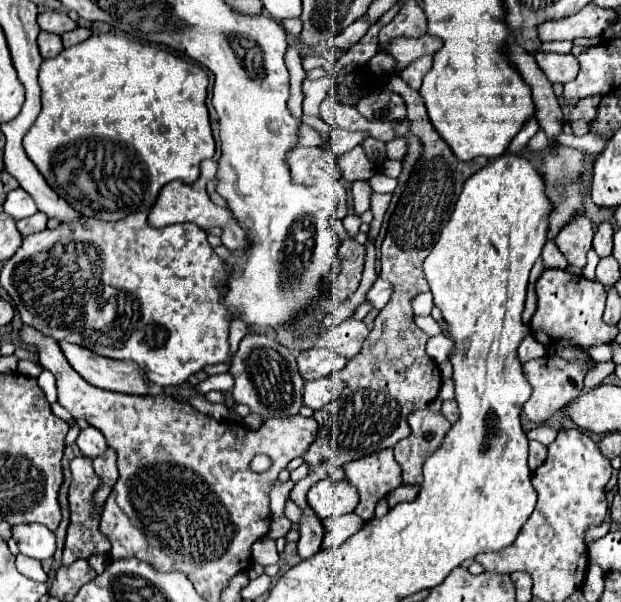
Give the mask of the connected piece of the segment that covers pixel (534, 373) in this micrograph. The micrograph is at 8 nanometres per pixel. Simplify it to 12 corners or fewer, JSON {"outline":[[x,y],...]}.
{"outline":[[557,356],[523,364],[523,412],[547,422],[583,390],[585,370]]}

